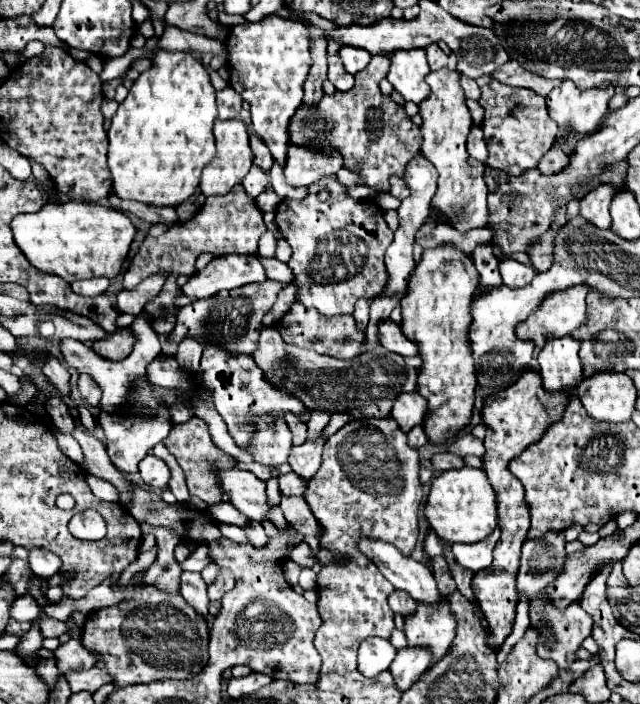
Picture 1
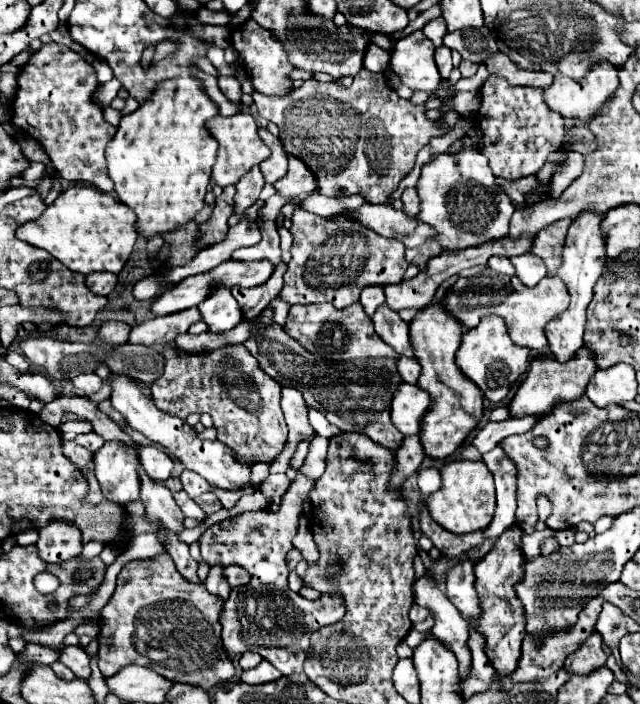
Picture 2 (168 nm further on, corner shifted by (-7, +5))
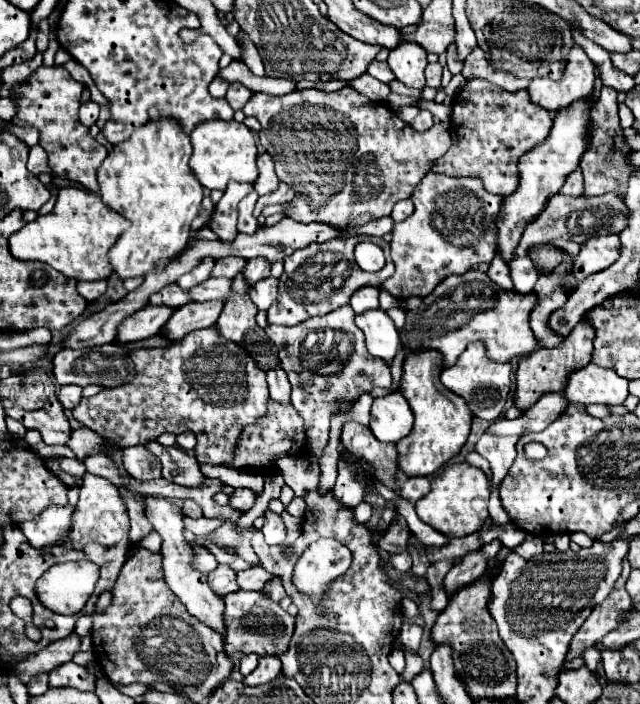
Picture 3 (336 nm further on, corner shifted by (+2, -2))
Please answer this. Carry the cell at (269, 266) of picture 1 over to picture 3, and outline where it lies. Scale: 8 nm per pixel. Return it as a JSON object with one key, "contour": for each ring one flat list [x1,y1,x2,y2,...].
{"contour":[[228,256,224,259,216,259,216,265,212,269,212,277,225,277,232,279,242,271,247,261,240,257]]}

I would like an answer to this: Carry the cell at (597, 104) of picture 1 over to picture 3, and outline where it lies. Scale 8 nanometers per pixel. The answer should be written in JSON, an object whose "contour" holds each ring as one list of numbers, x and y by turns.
{"contour":[[572,43,562,79,558,83,552,83,548,79,532,79,528,85,528,93,534,103,554,113,582,97,590,97,594,93,594,83,594,63,578,43]]}

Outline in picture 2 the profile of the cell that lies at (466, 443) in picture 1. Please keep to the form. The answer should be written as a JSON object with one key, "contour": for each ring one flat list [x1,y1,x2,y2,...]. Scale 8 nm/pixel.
{"contour":[[525,416,525,418,509,418,509,420,503,420,503,422,489,422,481,432,477,432,477,436,473,438,473,446,485,454,489,450,493,450,501,440,505,440,507,436,511,434,523,434,527,432,529,428,533,428,537,420,531,418,531,416]]}

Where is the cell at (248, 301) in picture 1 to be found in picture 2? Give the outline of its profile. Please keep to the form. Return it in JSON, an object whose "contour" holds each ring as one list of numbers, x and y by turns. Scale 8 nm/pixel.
{"contour":[[281,264,275,268,275,274,265,282,265,284,259,284,257,288,249,288,249,290,242,290,235,287,235,299,241,306,241,312,243,312,243,320,251,320,255,316,261,314,261,310,273,300,279,296,281,288,283,288,283,274,285,274,287,266]]}

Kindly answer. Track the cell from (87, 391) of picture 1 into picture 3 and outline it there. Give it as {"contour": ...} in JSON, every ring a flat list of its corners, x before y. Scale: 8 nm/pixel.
{"contour":[[66,385,58,389,58,399,64,409,74,409,82,399,82,389,76,385]]}

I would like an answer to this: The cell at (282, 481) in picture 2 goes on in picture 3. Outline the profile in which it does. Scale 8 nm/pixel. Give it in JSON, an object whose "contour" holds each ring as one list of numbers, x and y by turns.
{"contour":[[236,489,232,495,230,495,230,507,238,509,238,511,246,511,254,505,256,501,256,495,250,491,250,489]]}

